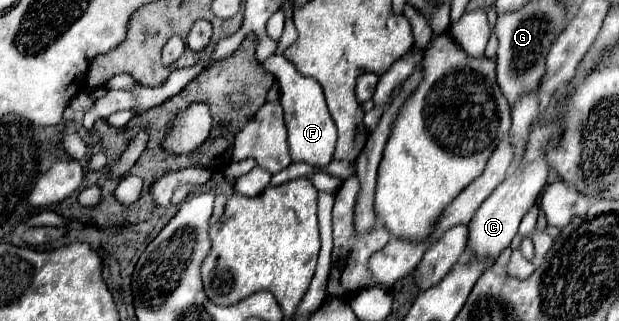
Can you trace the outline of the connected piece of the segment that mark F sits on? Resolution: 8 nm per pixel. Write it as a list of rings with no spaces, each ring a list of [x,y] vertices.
[[[275,54],[263,62],[263,66],[277,78],[281,90],[281,106],[285,110],[285,126],[289,134],[289,150],[293,162],[305,162],[315,168],[325,168],[333,160],[335,142],[337,142],[337,128],[335,122],[325,110],[323,88],[317,80],[311,80],[295,70],[295,66],[281,54]]]

